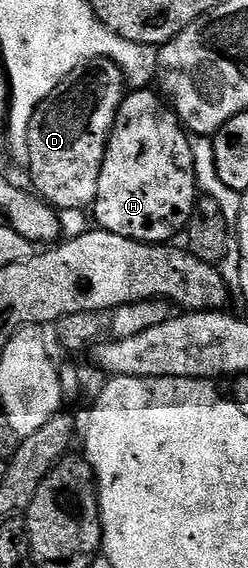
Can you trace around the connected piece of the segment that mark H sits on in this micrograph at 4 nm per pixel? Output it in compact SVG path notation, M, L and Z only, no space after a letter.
M136 89L125 94L116 114L112 136L104 154L102 173L98 177L98 193L94 204L96 219L103 230L118 233L118 237L133 239L139 243L167 244L171 235L179 236L190 221L196 208L198 188L191 142L185 128L176 117L176 112L155 90Z

